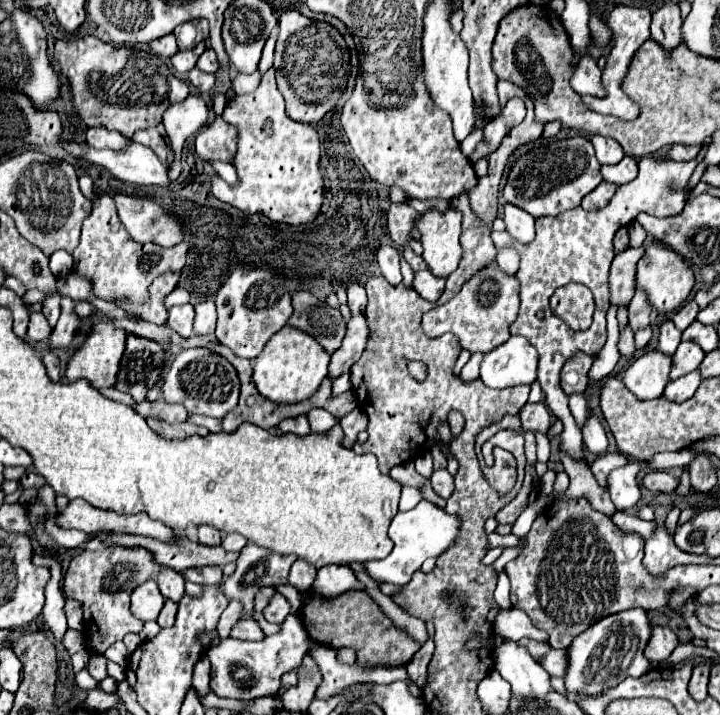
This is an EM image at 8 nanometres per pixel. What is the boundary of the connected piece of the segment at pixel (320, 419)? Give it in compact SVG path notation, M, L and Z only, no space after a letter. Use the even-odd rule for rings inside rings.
M312 409L310 413L306 413L306 419L310 423L310 429L316 433L316 431L330 431L334 425L336 425L336 419L324 411L324 409Z

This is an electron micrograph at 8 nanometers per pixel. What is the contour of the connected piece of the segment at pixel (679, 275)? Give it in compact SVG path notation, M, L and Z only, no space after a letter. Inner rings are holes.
M652 243L652 245L648 245L644 257L638 263L636 285L648 293L650 305L658 313L666 315L666 313L676 311L688 299L688 295L694 287L694 273L690 269L690 265L686 265L686 261L682 261L682 257L678 257L678 253L674 253L672 249L666 249L666 245Z

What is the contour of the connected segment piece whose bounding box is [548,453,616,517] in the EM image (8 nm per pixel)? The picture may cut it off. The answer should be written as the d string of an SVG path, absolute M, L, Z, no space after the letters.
M560 453L560 459L562 459L562 463L564 463L564 469L566 469L568 477L570 477L570 487L568 487L564 493L552 493L552 499L550 499L548 503L556 501L558 497L570 499L570 497L580 497L580 495L584 495L584 497L592 503L592 507L594 507L596 511L606 513L608 517L612 517L612 515L616 513L616 507L614 507L614 503L610 501L610 495L608 495L608 493L598 485L598 481L594 479L594 475L592 475L592 471L588 469L586 461L574 461L574 459L568 457L566 453Z

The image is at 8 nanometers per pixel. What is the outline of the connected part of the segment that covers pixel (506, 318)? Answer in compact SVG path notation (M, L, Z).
M496 263L490 269L480 269L466 285L444 305L430 309L422 317L422 329L428 337L454 333L460 339L462 349L470 353L488 353L510 339L508 327L514 323L520 307L518 279L506 275Z

